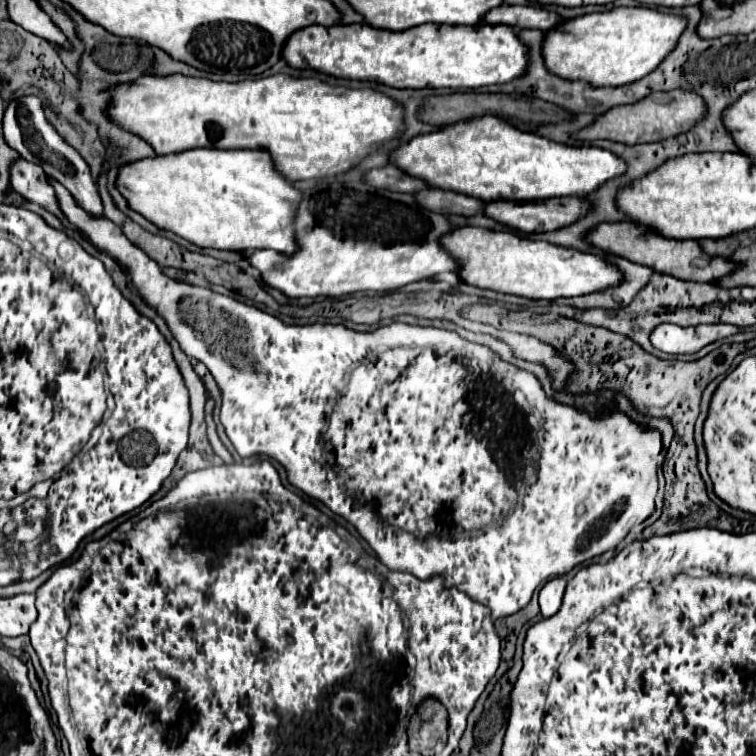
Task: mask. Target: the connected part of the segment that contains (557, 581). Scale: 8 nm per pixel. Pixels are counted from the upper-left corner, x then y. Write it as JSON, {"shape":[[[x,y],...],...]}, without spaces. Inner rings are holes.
{"shape":[[[554,577],[550,579],[542,589],[540,589],[540,609],[542,617],[552,617],[560,611],[562,599],[566,593],[566,579],[564,577]]]}

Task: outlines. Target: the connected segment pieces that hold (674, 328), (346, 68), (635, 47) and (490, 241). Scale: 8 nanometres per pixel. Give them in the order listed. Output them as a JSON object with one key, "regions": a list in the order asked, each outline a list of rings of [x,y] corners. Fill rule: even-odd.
{"regions":[[[[658,325],[652,335],[650,343],[670,355],[678,353],[696,353],[702,347],[736,335],[738,327],[734,325],[696,325],[696,327],[678,327],[678,325]]],[[[360,23],[360,25],[336,25],[336,27],[304,27],[302,31],[296,31],[284,47],[284,59],[288,61],[290,67],[294,69],[314,69],[332,77],[342,77],[342,79],[360,79],[360,81],[376,81],[376,83],[384,83],[390,87],[398,87],[398,89],[478,89],[478,87],[486,87],[486,85],[500,85],[500,83],[510,83],[514,79],[520,79],[522,75],[526,75],[526,67],[530,65],[530,49],[526,43],[522,43],[516,35],[516,31],[512,27],[506,25],[474,25],[474,27],[452,27],[452,25],[420,25],[420,27],[412,27],[406,31],[388,31],[388,29],[376,29],[368,23]]],[[[616,7],[604,13],[590,13],[564,21],[546,33],[546,67],[560,77],[588,81],[596,87],[628,85],[656,71],[656,67],[674,51],[678,39],[688,27],[684,15],[662,13],[652,7]]],[[[460,227],[460,229],[454,229],[450,235],[446,235],[442,239],[442,243],[450,251],[450,255],[462,263],[460,275],[466,283],[482,287],[482,289],[520,295],[520,297],[534,299],[534,301],[538,301],[538,299],[554,301],[556,297],[580,297],[580,295],[600,293],[600,291],[606,291],[606,289],[612,289],[612,287],[618,287],[624,283],[624,275],[618,269],[618,265],[610,263],[602,255],[582,253],[582,251],[568,249],[568,247],[554,245],[554,243],[546,243],[546,241],[534,241],[534,239],[528,239],[528,237],[510,233],[510,231],[490,231],[490,229],[482,229],[482,227]]]]}

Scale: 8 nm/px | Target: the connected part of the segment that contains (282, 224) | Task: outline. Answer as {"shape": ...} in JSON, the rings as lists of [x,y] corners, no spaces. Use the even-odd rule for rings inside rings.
{"shape":[[[194,149],[176,155],[158,155],[154,159],[142,159],[124,165],[120,169],[116,187],[128,199],[130,209],[138,211],[160,229],[172,231],[198,247],[232,251],[274,249],[286,255],[298,251],[298,239],[294,237],[294,217],[302,193],[274,167],[268,151]]]}

